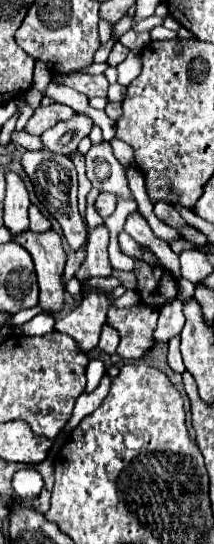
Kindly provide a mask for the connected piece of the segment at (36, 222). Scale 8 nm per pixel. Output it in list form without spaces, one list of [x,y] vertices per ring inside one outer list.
[[[36,205],[30,207],[30,229],[38,231],[38,233],[50,229],[50,221],[40,213],[40,209]]]

